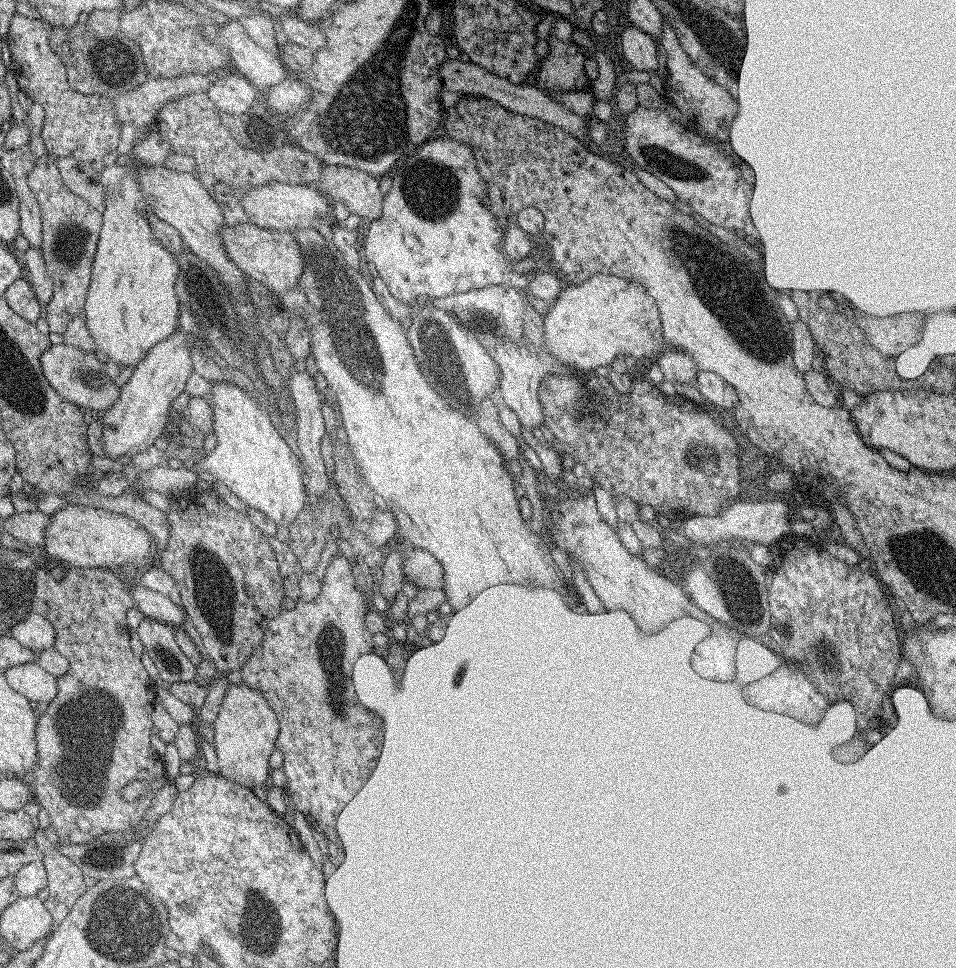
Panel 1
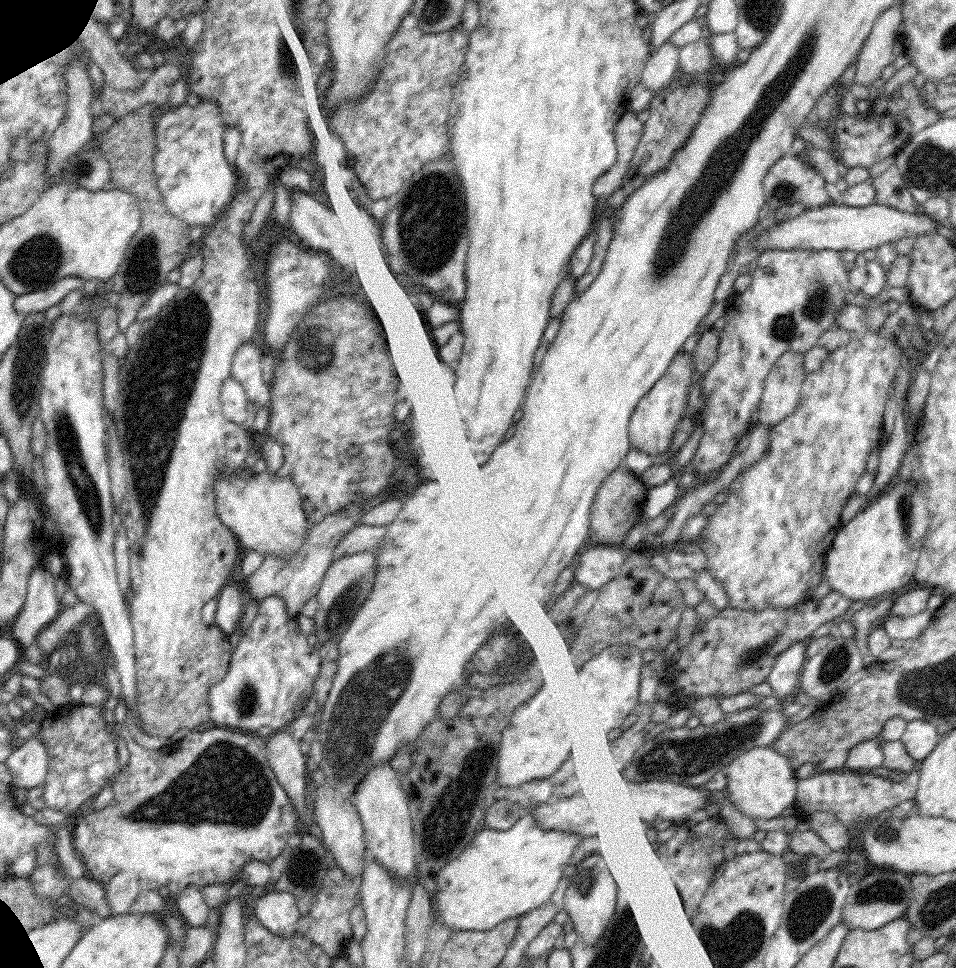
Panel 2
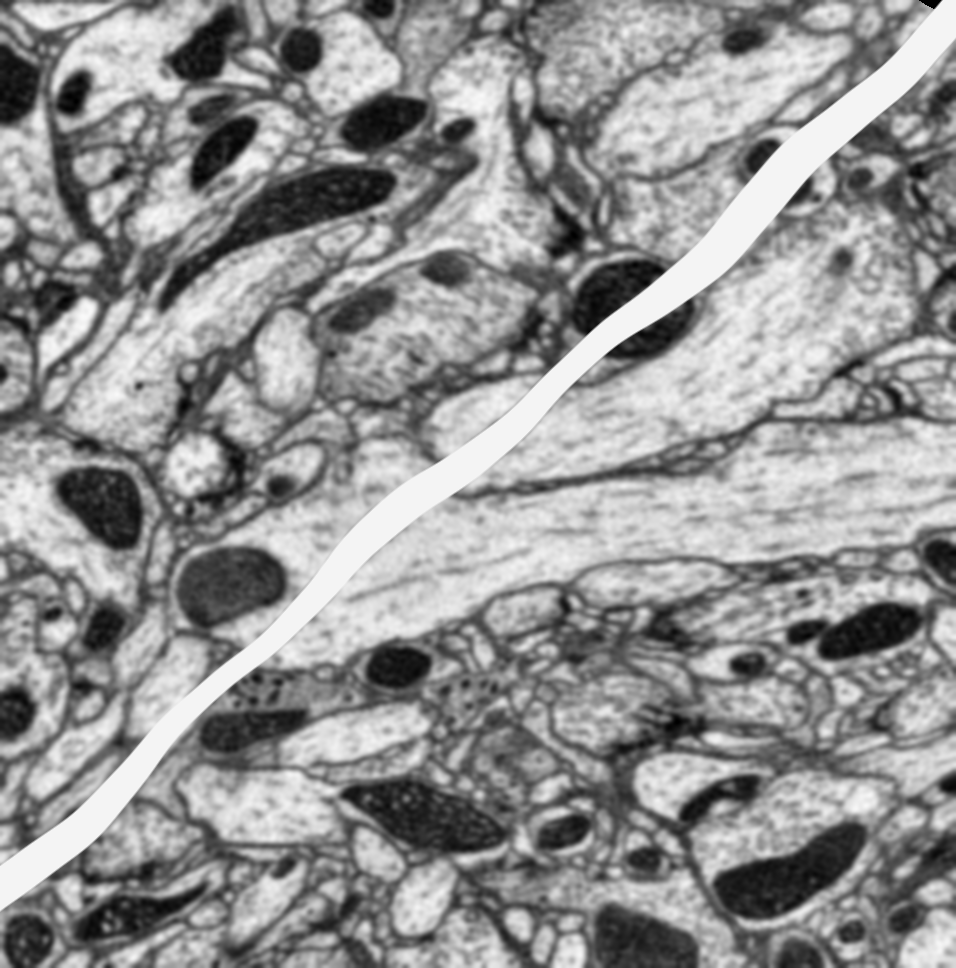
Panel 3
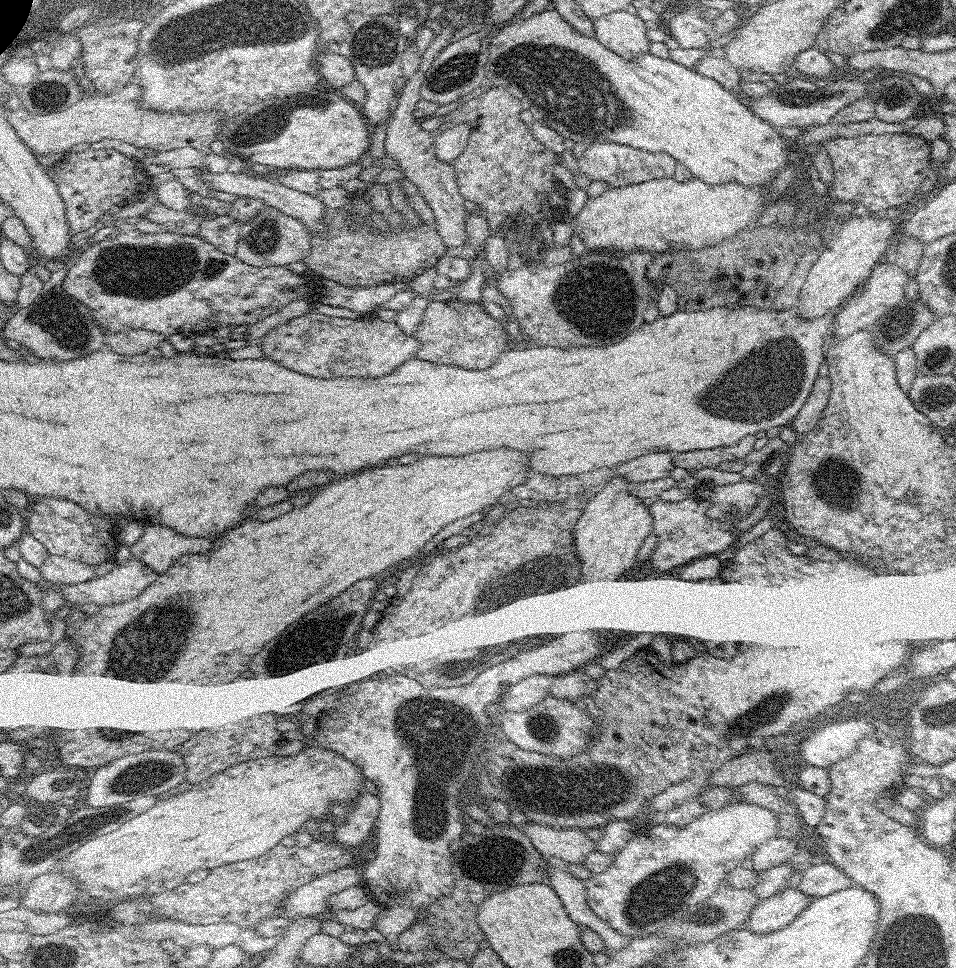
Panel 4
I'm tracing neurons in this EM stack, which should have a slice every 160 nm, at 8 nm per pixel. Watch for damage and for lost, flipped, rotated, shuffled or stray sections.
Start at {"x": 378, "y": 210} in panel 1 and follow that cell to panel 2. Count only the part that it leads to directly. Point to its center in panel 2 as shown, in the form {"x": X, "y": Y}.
{"x": 285, "y": 758}

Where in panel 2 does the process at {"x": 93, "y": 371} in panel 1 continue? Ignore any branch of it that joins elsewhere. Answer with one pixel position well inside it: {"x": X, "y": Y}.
{"x": 590, "y": 898}

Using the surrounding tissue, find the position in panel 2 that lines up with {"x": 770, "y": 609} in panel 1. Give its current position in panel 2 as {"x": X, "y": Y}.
{"x": 422, "y": 165}

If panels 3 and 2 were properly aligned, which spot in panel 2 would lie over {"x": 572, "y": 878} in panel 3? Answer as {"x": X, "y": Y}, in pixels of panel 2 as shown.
{"x": 872, "y": 698}

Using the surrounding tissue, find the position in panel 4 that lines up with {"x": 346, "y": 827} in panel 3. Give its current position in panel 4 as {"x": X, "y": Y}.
{"x": 656, "y": 98}

